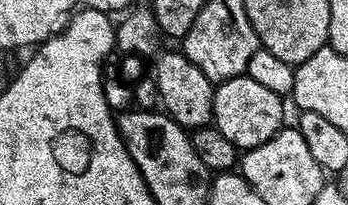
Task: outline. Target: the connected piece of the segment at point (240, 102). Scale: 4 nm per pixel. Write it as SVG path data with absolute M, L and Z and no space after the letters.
M248 76L233 77L215 84L212 111L215 129L224 135L240 151L260 147L260 143L268 143L272 135L279 133L286 117L286 109L282 106L283 98L276 91L268 91L268 87L256 83L256 79Z

